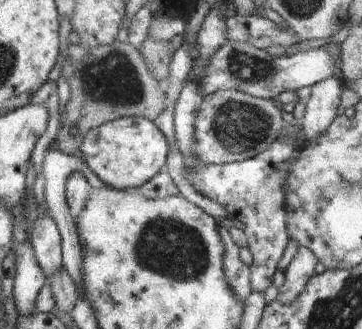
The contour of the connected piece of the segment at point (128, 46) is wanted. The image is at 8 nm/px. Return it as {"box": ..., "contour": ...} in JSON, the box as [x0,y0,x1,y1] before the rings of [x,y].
{"box":[50,39,168,155],"contour":[[[115,39],[112,43],[86,51],[83,60],[74,62],[74,73],[68,78],[68,84],[71,97],[63,106],[63,110],[60,110],[60,128],[50,144],[53,149],[63,151],[67,155],[75,155],[85,135],[95,127],[123,117],[143,117],[154,121],[168,105],[165,92],[159,88],[157,79],[147,68],[142,54],[129,41],[121,42]]]}

